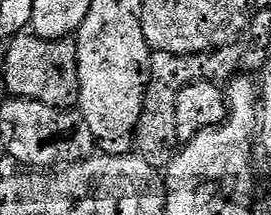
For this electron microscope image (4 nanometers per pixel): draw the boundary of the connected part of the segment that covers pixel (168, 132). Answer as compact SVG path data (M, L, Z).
M156 52L150 58L150 70L147 79L146 97L139 125L135 128L134 152L145 163L162 170L171 164L171 158L177 152L177 127L175 126L175 100L179 92L189 84L186 56Z

